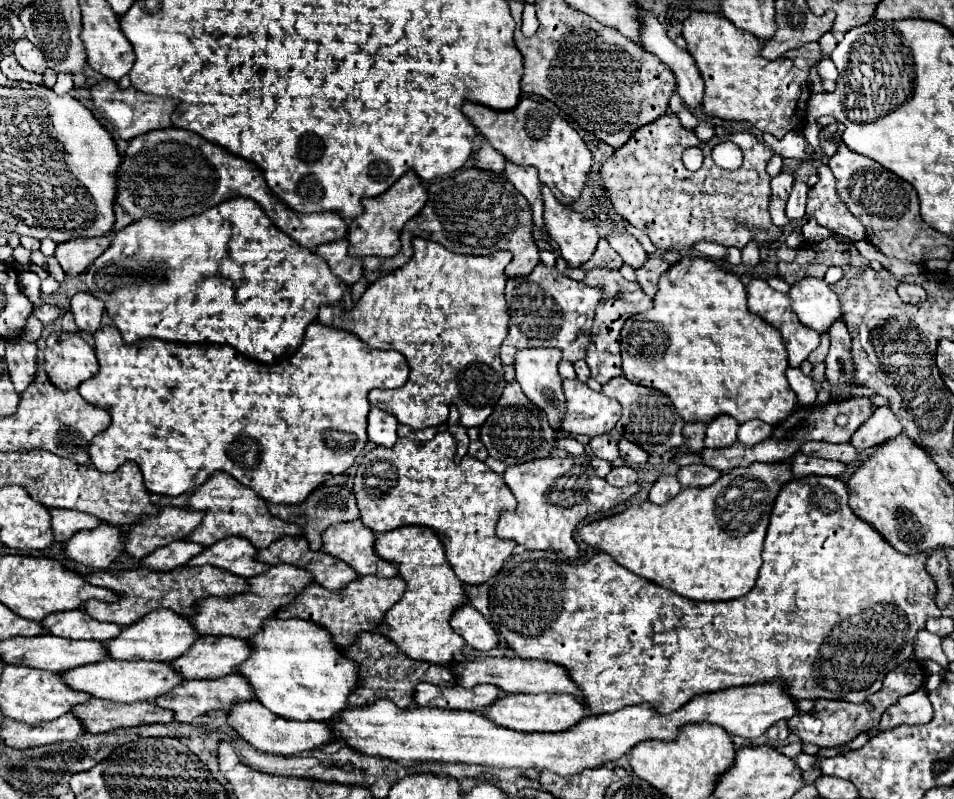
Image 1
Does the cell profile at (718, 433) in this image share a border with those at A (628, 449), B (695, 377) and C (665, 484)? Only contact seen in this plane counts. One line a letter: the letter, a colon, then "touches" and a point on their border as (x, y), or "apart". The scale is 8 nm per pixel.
A: apart
B: touches (727, 415)
C: apart

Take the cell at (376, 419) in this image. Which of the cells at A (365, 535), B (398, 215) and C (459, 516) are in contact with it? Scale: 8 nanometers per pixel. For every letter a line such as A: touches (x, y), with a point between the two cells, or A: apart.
A: apart
B: apart
C: touches (388, 447)

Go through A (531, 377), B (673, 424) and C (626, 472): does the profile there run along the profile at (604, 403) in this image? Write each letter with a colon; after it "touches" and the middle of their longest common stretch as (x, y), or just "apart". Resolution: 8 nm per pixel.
A: touches (565, 405)
B: touches (619, 405)
C: apart

